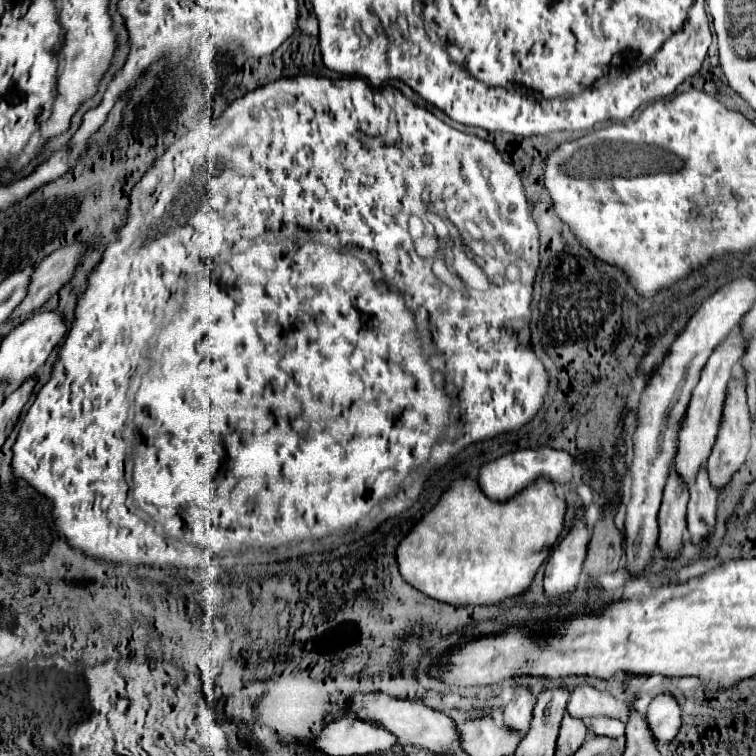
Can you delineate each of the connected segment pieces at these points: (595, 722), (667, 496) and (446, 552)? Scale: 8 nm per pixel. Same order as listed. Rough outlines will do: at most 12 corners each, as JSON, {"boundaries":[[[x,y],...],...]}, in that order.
{"boundaries":[[[614,718],[584,720],[594,736],[620,738],[624,724]],[[670,470],[658,514],[666,558],[682,548],[688,486]],[[458,476],[396,548],[454,606],[532,584],[562,532],[548,478],[494,502]]]}

